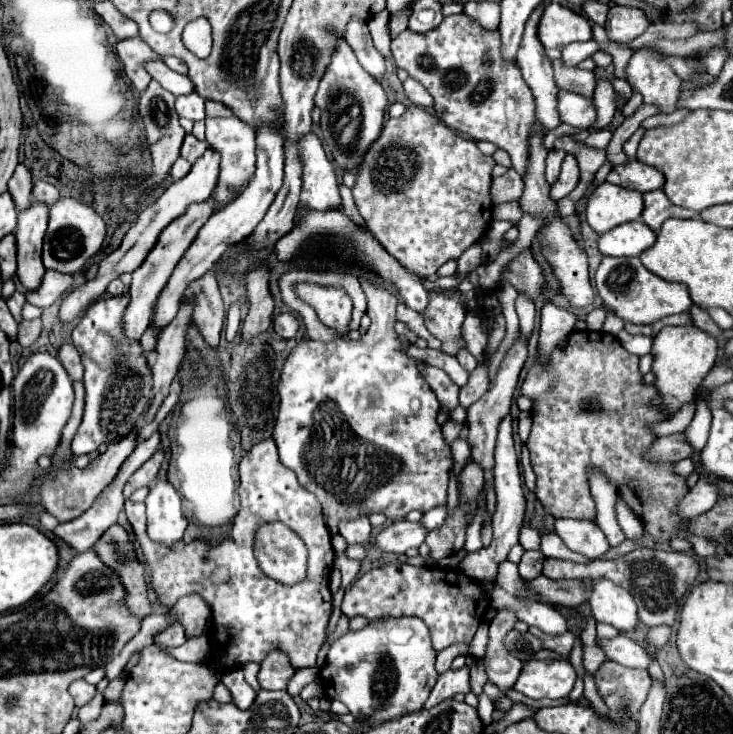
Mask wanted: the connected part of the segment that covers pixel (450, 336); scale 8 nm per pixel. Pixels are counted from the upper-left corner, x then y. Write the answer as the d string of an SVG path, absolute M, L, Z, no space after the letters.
M430 295L430 305L424 313L426 329L442 341L442 353L456 357L460 349L466 349L466 341L462 335L466 311L460 305L458 295Z

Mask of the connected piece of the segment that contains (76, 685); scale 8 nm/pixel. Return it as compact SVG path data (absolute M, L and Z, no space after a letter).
M78 679L78 681L74 681L74 683L70 685L70 695L74 697L76 707L84 707L86 703L90 703L90 701L94 699L96 687L90 685L90 683L86 683L84 679Z

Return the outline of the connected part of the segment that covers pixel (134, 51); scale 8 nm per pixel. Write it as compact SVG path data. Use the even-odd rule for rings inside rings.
M140 37L120 41L116 49L118 49L118 57L124 65L126 77L132 81L136 91L142 93L150 83L150 75L144 73L142 65L144 65L146 59L158 59L158 55L152 49L148 49L148 45Z

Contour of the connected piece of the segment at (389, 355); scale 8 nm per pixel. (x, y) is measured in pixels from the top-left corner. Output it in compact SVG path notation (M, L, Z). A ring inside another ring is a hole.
M360 279L362 291L366 293L366 301L368 301L368 309L366 315L372 317L372 325L368 329L368 333L360 339L360 341L330 341L330 343L322 343L322 341L302 341L298 343L284 369L282 369L282 379L278 385L278 393L280 393L280 413L278 413L278 421L274 427L274 441L278 445L278 453L280 453L280 461L282 465L286 465L288 469L292 469L298 477L298 483L316 495L316 499L322 505L322 517L324 523L330 531L330 535L338 535L338 525L340 521L350 521L350 519L358 519L364 515L372 515L372 513L384 513L388 519L398 521L404 519L412 509L418 509L422 513L426 513L428 509L446 503L446 487L448 487L448 479L450 479L450 469L452 469L452 455L450 455L450 447L444 443L440 425L436 421L438 417L438 401L434 397L434 391L430 389L430 385L426 385L424 377L418 373L416 369L416 359L410 359L406 355L400 353L400 349L404 345L398 343L396 333L394 333L394 311L396 311L396 295L384 285L384 283L374 283L370 279Z

